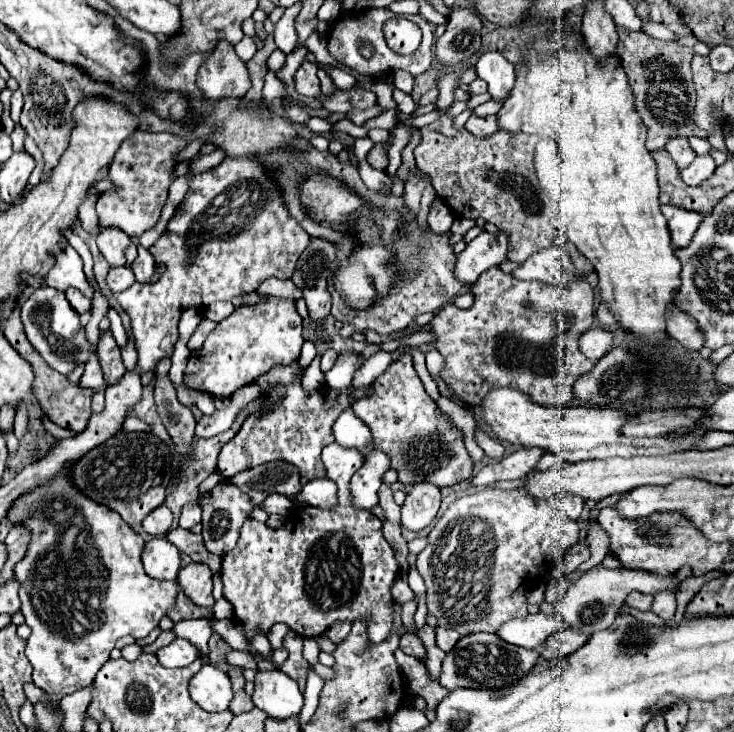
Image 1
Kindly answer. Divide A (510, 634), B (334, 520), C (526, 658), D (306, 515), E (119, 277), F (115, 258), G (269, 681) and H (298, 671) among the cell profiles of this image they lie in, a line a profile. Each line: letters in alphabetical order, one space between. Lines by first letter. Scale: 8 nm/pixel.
A
B D
C
E
F
G
H

